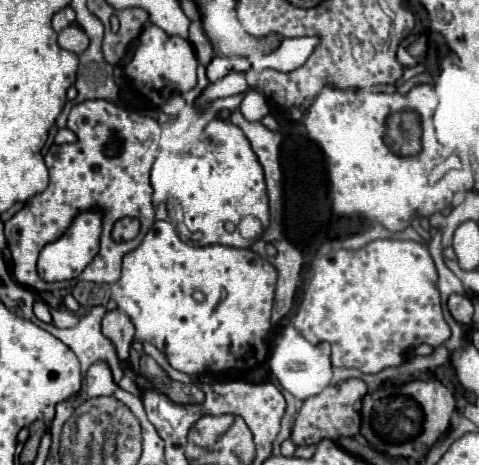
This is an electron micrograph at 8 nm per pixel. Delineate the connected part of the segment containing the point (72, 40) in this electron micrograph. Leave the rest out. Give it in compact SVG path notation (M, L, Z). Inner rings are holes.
M71 24L63 32L59 32L59 46L65 48L65 50L69 50L69 52L83 54L85 48L89 46L89 38L85 36L85 32L79 26Z

